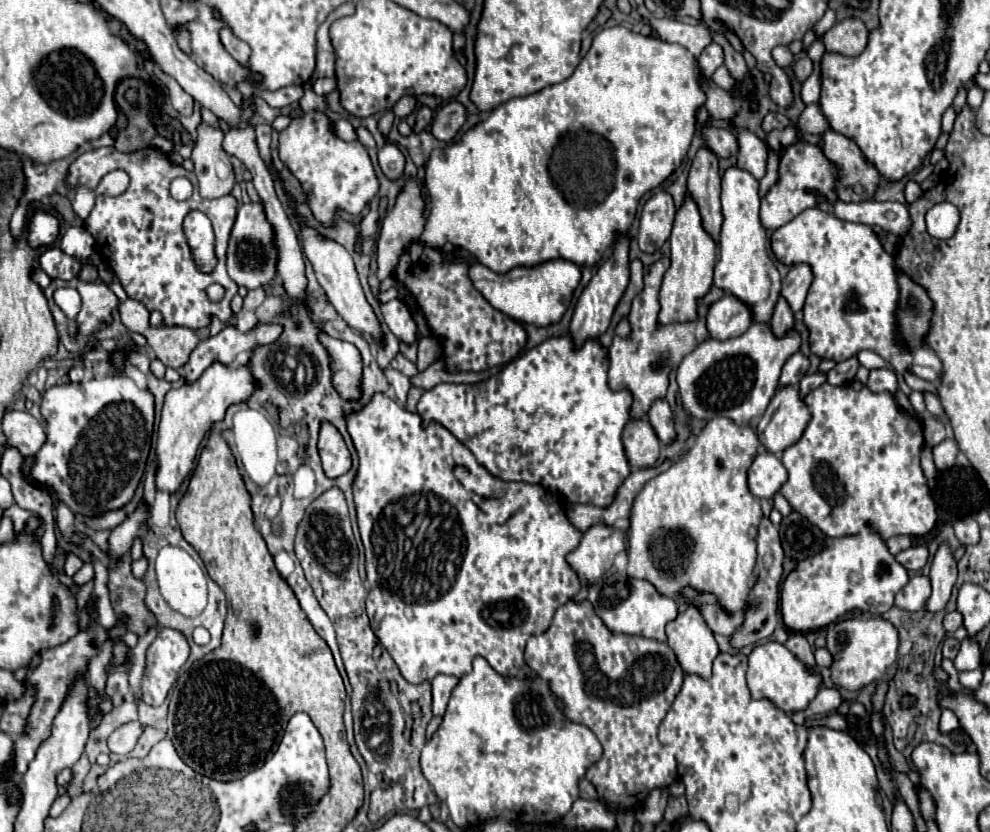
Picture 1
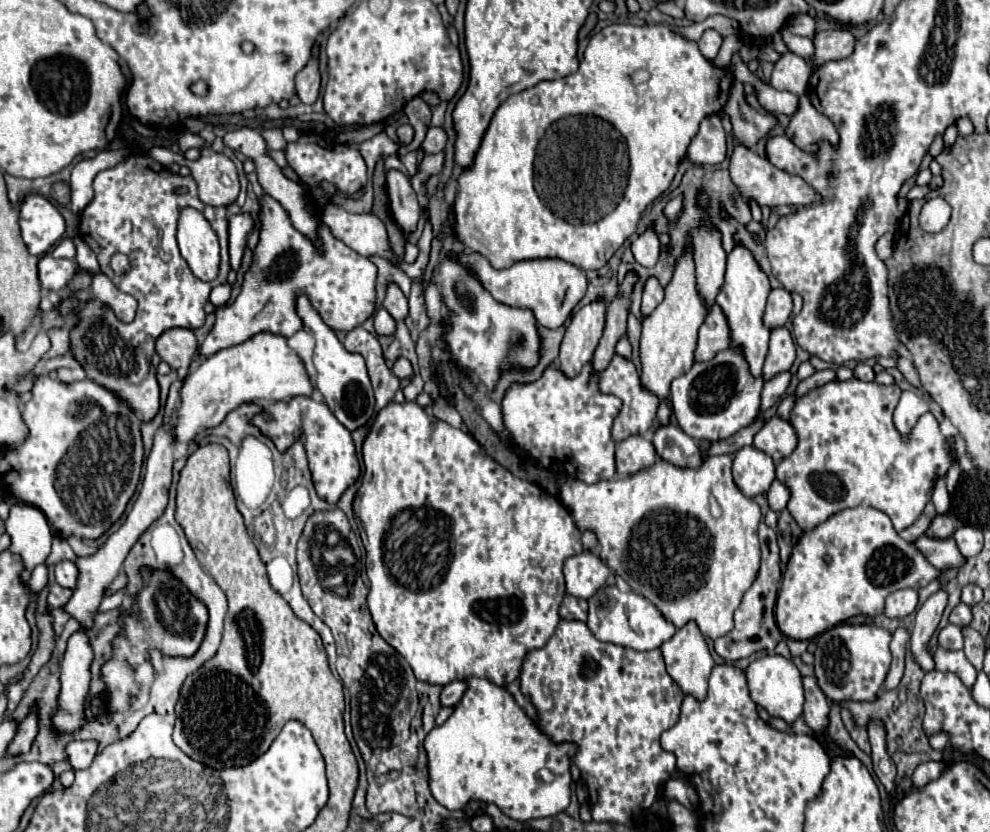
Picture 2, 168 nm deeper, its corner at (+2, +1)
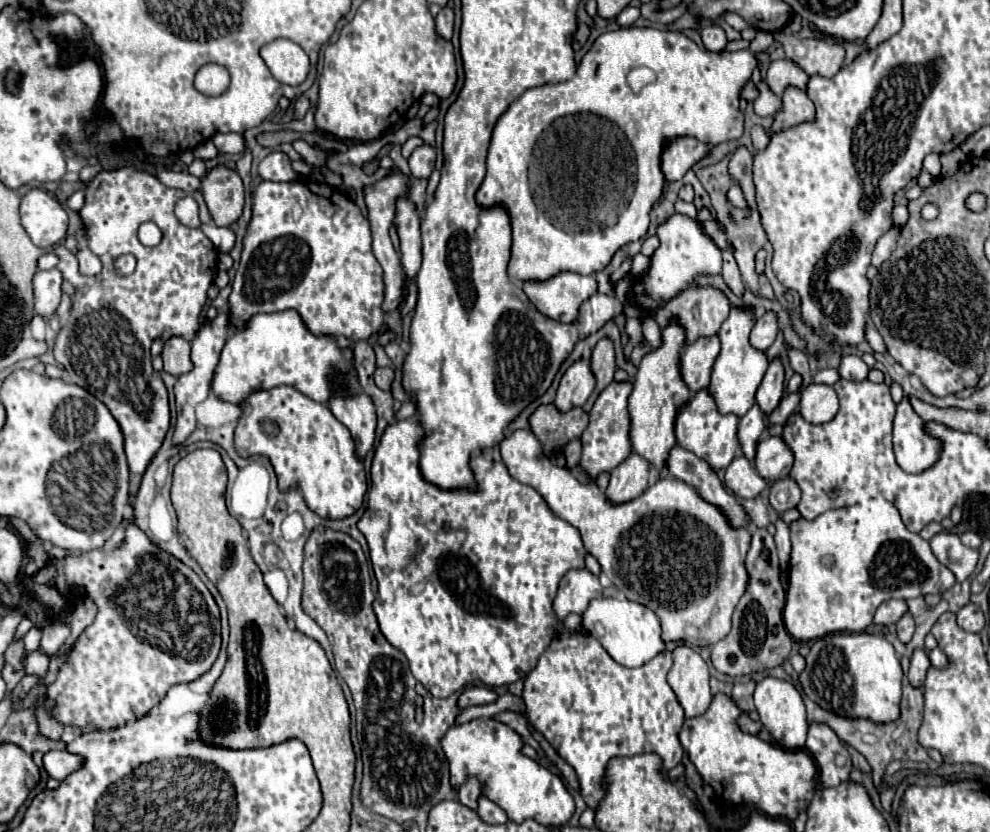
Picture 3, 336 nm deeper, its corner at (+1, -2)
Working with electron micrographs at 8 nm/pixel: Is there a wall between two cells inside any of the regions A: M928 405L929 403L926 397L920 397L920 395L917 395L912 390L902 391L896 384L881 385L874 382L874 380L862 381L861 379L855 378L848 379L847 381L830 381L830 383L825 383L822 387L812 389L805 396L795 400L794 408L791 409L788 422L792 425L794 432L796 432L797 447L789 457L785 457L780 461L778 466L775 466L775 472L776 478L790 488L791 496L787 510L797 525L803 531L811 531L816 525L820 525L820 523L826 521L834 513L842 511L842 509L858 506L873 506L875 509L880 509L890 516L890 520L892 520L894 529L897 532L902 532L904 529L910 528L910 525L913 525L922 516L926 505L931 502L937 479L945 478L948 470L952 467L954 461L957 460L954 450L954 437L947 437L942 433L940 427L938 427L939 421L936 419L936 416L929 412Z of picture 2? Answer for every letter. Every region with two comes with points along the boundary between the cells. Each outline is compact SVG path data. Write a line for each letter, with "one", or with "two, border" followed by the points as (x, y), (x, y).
A: two, border (901, 390), (892, 421), (903, 437), (928, 412)

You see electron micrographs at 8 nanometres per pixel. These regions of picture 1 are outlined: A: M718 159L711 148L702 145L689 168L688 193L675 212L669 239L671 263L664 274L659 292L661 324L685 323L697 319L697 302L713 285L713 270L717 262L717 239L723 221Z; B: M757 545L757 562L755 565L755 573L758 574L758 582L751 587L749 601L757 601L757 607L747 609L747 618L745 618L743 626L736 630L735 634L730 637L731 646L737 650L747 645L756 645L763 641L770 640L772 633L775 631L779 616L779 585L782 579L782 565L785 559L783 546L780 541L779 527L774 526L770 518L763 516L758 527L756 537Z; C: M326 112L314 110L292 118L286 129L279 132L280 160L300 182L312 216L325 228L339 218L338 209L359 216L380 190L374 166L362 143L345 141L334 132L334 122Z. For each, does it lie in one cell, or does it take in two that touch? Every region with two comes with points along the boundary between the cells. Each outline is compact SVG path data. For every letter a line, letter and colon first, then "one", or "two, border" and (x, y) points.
A: two, border (689, 192), (698, 206), (703, 227), (716, 241)
B: one
C: one

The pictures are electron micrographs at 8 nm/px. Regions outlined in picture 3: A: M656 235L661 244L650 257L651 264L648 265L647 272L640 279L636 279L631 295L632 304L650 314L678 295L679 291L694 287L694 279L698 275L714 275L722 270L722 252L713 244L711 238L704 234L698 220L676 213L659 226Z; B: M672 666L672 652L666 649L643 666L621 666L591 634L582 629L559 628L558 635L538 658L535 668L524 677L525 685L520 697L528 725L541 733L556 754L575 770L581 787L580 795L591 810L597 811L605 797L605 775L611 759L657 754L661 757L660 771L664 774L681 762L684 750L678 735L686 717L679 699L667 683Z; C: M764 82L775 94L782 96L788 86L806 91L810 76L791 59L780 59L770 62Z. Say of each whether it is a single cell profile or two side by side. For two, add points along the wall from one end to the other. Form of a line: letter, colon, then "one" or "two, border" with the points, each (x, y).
A: one
B: one
C: one

